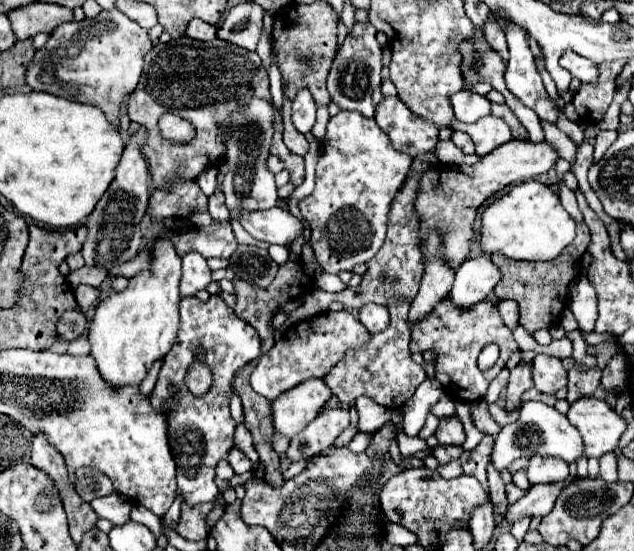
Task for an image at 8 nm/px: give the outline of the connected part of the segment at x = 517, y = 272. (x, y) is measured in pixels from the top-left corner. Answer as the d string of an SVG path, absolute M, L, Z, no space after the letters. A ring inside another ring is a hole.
M582 223L576 227L576 239L560 253L560 257L552 261L512 261L506 259L504 255L494 253L492 263L502 271L502 281L496 285L494 293L498 299L514 299L520 309L520 325L532 335L538 329L550 329L560 317L560 313L566 309L566 299L568 299L568 285L576 279L580 271L580 259L582 253L586 251L590 241L588 227Z

